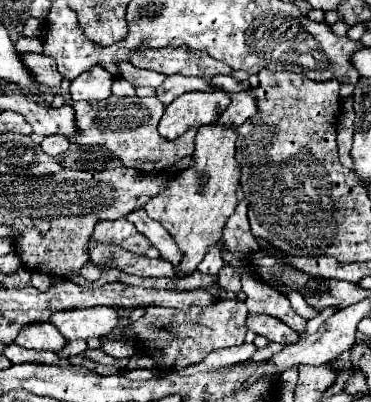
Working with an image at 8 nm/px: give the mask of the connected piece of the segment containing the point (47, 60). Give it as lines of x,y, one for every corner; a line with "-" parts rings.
26,53
24,55
24,65
32,71
32,75
36,77
36,81
48,89
56,89
60,87
62,79
60,71
56,69
56,63
52,61
52,57
42,55
42,53

